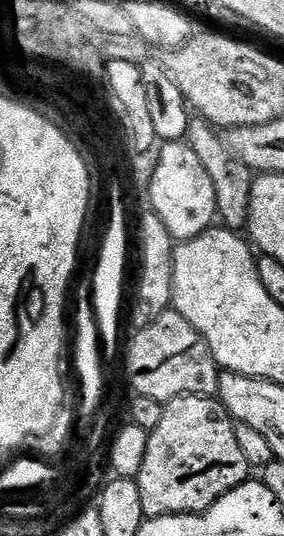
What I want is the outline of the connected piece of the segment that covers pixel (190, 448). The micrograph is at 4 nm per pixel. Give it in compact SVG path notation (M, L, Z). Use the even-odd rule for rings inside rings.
M180 396L164 401L163 418L149 432L147 455L139 477L141 501L146 519L168 516L196 516L205 512L223 494L242 487L251 475L247 458L239 446L237 424L221 401L211 396Z

